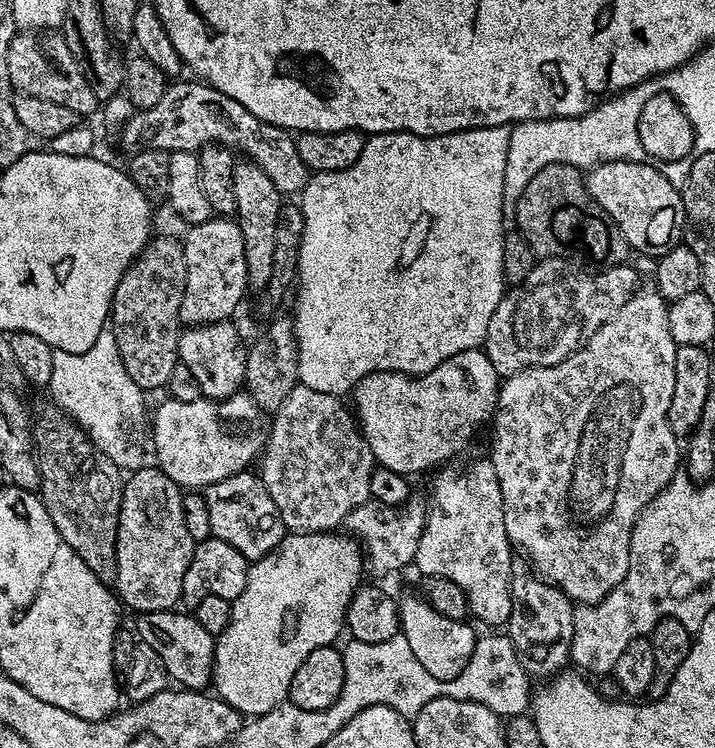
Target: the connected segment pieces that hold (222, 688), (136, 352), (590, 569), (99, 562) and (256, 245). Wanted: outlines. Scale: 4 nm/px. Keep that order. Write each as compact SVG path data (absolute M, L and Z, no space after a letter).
M333 530L331 532L294 532L285 535L284 540L278 542L278 546L274 546L274 550L270 550L270 554L266 554L261 560L255 561L249 567L246 590L242 590L242 594L238 594L238 598L232 601L232 613L228 619L228 624L220 631L219 636L215 637L216 656L213 662L211 681L211 687L214 689L215 695L228 703L234 710L238 710L241 717L255 718L274 710L279 704L285 703L288 700L290 682L294 682L294 673L298 671L298 666L302 666L302 662L306 662L306 657L314 649L335 645L340 632L342 636L345 631L348 607L354 598L356 589L361 587L360 575L366 572L366 561L359 543L351 535L343 534L344 536L339 536L340 534L339 531Z
M153 235L138 259L122 274L118 290L114 290L110 327L114 342L118 342L122 366L126 366L126 374L140 390L163 389L180 359L180 307L186 290L186 258L183 243L177 237L176 240L172 236Z
M637 287L631 298L610 318L584 347L572 356L567 356L560 364L527 368L518 374L507 377L501 383L496 399L496 410L490 421L492 428L492 453L490 459L498 474L498 486L502 490L502 510L506 522L506 534L513 549L525 552L532 559L531 567L541 580L563 590L569 600L580 606L597 604L622 578L630 566L630 538L634 522L642 514L644 507L678 475L682 464L682 444L670 430L670 398L674 398L674 358L678 345L670 334L668 317L669 301L665 300L655 287Z
M59 410L51 411L42 413L37 420L35 417L32 424L32 443L40 475L39 498L66 546L90 566L93 577L106 586L115 585L118 514L125 473L93 446L92 439L70 417Z
M244 158L233 163L236 225L242 230L242 254L246 254L246 274L253 289L264 290L270 281L273 267L274 241L277 237L278 216L282 207L282 193L269 175L251 160Z

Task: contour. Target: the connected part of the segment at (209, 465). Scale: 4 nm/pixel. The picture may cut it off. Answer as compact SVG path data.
M244 390L225 400L178 402L164 398L152 416L155 463L184 490L203 490L214 482L222 482L222 478L245 471L248 463L263 453L265 443L266 414Z

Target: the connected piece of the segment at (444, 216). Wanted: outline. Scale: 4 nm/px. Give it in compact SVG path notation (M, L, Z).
M503 124L503 125L502 125L502 126L486 126L486 127L485 127L485 128L471 128L471 129L470 129L470 130L466 130L466 131L465 131L465 132L451 132L451 133L450 133L450 134L442 134L442 135L441 135L441 136L419 136L419 135L418 135L418 134L414 134L414 133L413 133L413 132L378 132L378 133L375 133L375 134L372 134L372 135L369 135L369 136L368 136L368 137L367 137L367 139L365 139L365 141L364 141L364 149L363 149L363 150L362 150L362 154L358 154L358 162L354 162L354 166L346 166L346 170L334 170L334 171L333 171L333 172L317 172L317 173L315 173L315 174L312 174L312 175L309 175L309 177L308 177L308 180L307 180L307 184L306 184L306 185L305 185L305 187L304 187L304 188L303 188L303 191L301 191L301 192L300 192L300 193L299 193L299 196L298 196L298 199L300 199L300 200L298 200L298 207L299 207L299 210L300 210L300 212L301 212L301 214L302 214L302 215L303 215L303 216L304 216L304 233L302 233L302 235L301 235L301 240L300 240L300 248L299 248L299 252L298 252L298 254L297 254L297 264L296 264L296 280L297 280L297 281L298 281L298 283L297 283L297 284L296 284L296 285L295 285L295 288L294 288L294 295L295 295L295 294L296 294L296 316L295 316L295 315L293 315L293 316L292 316L292 317L291 317L291 321L292 321L292 329L293 329L293 330L294 330L294 334L295 334L295 335L296 335L296 345L297 345L297 346L298 346L298 374L299 374L299 375L300 375L300 383L301 383L301 384L305 384L305 385L306 385L306 386L310 386L310 390L322 390L322 394L330 394L330 395L331 395L331 396L339 396L339 397L341 397L341 398L344 398L344 397L347 397L347 395L346 395L346 394L347 394L347 392L348 392L348 395L349 395L349 393L351 393L351 392L352 392L352 391L353 391L353 389L355 389L355 386L356 386L356 384L357 384L357 383L358 383L358 382L359 382L359 380L361 380L361 379L362 379L362 378L366 378L366 377L367 377L367 376L369 376L369 375L370 375L370 374L374 374L374 373L375 373L375 372L402 372L402 373L404 373L404 375L406 375L406 376L425 376L425 374L427 374L427 373L428 373L428 372L429 372L429 371L430 371L430 370L434 370L434 369L435 369L435 368L437 368L437 366L438 366L438 365L439 365L439 364L444 364L444 363L445 363L445 362L446 362L446 358L454 358L454 354L462 354L462 350L470 350L470 349L471 349L471 348L478 348L478 347L481 347L481 345L483 345L483 343L484 343L484 339L485 339L485 338L486 338L486 330L487 330L487 329L488 329L488 327L489 327L489 326L490 326L490 318L494 318L494 310L498 310L498 302L499 302L499 301L500 301L500 299L501 299L501 298L503 298L503 297L504 297L504 293L505 293L505 291L506 291L506 283L505 283L505 281L504 281L504 274L503 274L503 242L504 242L504 235L505 235L505 233L506 233L506 221L505 221L505 219L504 219L504 215L503 215L503 214L502 214L502 206L503 206L503 205L504 205L504 175L505 175L505 174L506 174L506 150L507 150L507 149L508 149L508 147L509 147L509 146L510 146L510 134L511 134L511 133L512 133L512 128L511 128L511 127L509 127L509 125L506 125L506 124Z

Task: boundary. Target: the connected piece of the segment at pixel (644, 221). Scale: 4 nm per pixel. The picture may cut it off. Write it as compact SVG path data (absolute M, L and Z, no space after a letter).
M629 160L598 164L587 173L592 200L622 230L629 249L640 256L659 258L681 247L684 239L684 198L681 189L668 181L654 166Z

